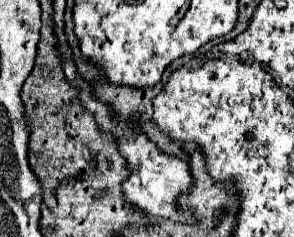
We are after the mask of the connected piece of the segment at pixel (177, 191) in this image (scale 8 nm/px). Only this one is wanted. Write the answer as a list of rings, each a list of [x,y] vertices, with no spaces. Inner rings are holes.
[[[89,87],[79,89],[79,101],[81,101],[81,107],[95,117],[99,131],[111,133],[115,137],[119,155],[127,161],[129,177],[123,179],[123,183],[121,183],[125,201],[141,207],[143,211],[147,211],[149,215],[155,215],[155,217],[165,217],[165,219],[173,219],[173,221],[185,219],[185,215],[189,215],[189,213],[179,213],[175,207],[175,201],[181,193],[185,193],[193,185],[193,179],[189,175],[189,163],[161,153],[157,149],[157,145],[151,143],[143,133],[133,133],[131,129],[127,129],[121,123],[117,123],[115,119],[111,119],[109,107],[103,105],[101,101],[95,101],[95,97],[89,93]]]

